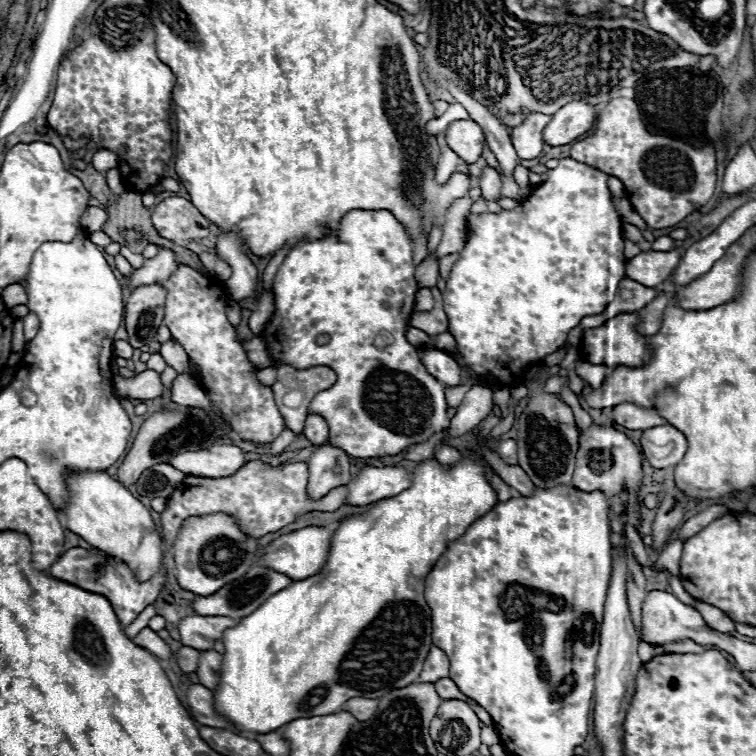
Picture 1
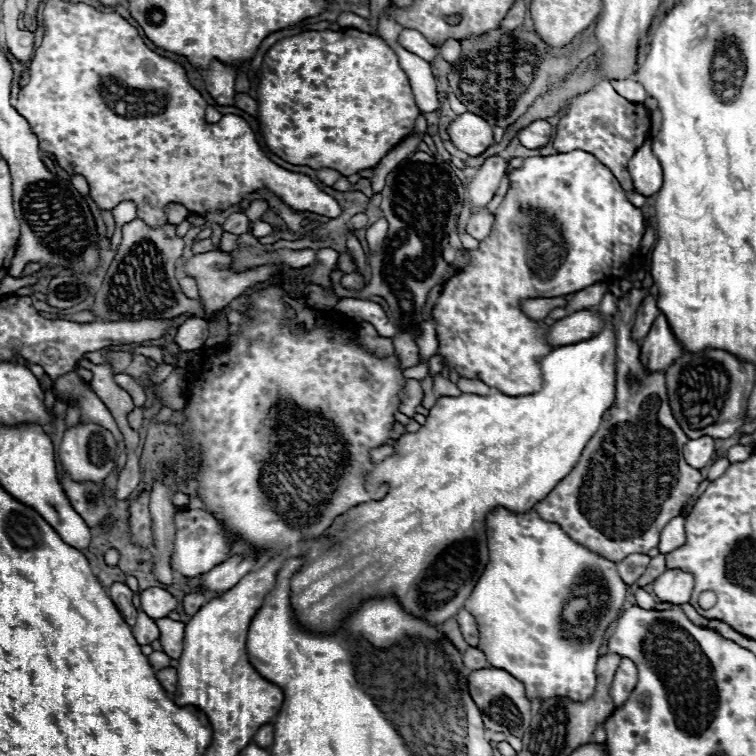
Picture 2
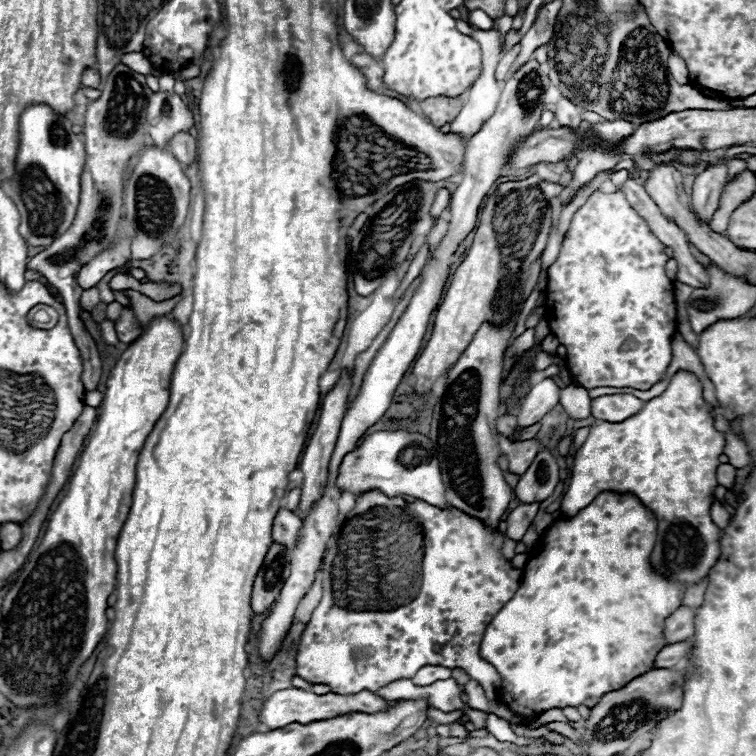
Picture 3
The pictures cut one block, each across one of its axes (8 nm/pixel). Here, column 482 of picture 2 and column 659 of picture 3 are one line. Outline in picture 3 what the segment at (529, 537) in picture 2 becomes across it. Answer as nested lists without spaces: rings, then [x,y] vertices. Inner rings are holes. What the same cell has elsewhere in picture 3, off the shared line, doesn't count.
[[[600,492],[592,500],[592,504],[582,508],[576,516],[570,516],[570,518],[560,516],[558,520],[552,522],[552,526],[536,540],[532,552],[528,554],[528,562],[522,572],[520,588],[516,590],[512,600],[508,600],[504,604],[504,608],[498,614],[494,614],[494,618],[488,624],[488,628],[484,630],[484,636],[480,642],[480,656],[484,660],[488,660],[500,674],[502,688],[498,688],[498,700],[504,706],[508,706],[514,714],[518,714],[520,718],[530,720],[530,722],[536,720],[542,712],[546,712],[550,708],[566,708],[566,706],[594,708],[600,702],[600,696],[608,694],[616,688],[624,688],[624,684],[628,684],[628,680],[634,680],[636,676],[642,676],[644,672],[654,668],[654,660],[656,660],[658,652],[668,644],[664,640],[664,620],[682,606],[682,598],[686,592],[686,584],[668,580],[666,576],[660,576],[660,572],[656,572],[652,568],[650,554],[656,544],[656,536],[658,536],[658,520],[656,520],[654,512],[650,508],[646,508],[640,502],[640,498],[632,492]]]

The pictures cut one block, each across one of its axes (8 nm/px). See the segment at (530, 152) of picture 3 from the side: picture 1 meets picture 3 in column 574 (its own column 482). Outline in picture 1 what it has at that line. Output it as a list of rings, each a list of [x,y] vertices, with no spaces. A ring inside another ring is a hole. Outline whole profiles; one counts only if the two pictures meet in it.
[[[456,120],[446,130],[446,144],[468,164],[474,164],[484,150],[484,132],[474,120]]]

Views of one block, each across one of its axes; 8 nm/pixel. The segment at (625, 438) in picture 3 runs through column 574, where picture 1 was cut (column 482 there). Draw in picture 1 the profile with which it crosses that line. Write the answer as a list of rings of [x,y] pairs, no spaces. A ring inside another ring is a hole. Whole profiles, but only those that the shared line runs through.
[[[466,448],[464,454],[460,456],[460,460],[456,464],[452,464],[450,468],[444,468],[434,456],[418,462],[418,466],[414,468],[414,472],[410,472],[412,476],[412,486],[406,488],[404,492],[400,492],[398,496],[392,498],[384,498],[374,502],[368,510],[358,512],[350,518],[344,518],[338,522],[338,528],[332,534],[330,540],[330,552],[326,558],[324,568],[304,580],[294,580],[288,588],[272,594],[264,604],[260,604],[260,608],[256,608],[256,612],[248,614],[246,618],[240,620],[238,626],[228,628],[222,636],[222,644],[224,644],[224,660],[222,660],[222,668],[220,668],[220,684],[214,690],[216,696],[216,712],[220,712],[220,716],[232,720],[232,724],[236,724],[236,728],[240,728],[240,732],[256,732],[256,734],[266,734],[272,730],[282,728],[284,724],[298,720],[298,718],[312,718],[312,716],[326,716],[326,714],[334,714],[342,708],[342,704],[350,698],[380,698],[386,692],[390,692],[392,688],[402,688],[408,686],[412,682],[418,680],[420,672],[422,672],[422,664],[432,648],[432,624],[430,624],[430,608],[424,600],[424,576],[432,570],[434,562],[440,558],[440,554],[444,552],[446,544],[450,540],[456,540],[458,536],[462,536],[466,532],[466,528],[480,518],[484,512],[492,510],[494,504],[498,502],[494,496],[494,488],[486,478],[486,470],[490,468],[490,464],[478,456],[474,450]]]

